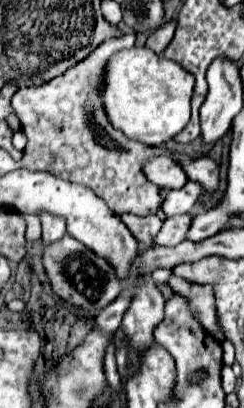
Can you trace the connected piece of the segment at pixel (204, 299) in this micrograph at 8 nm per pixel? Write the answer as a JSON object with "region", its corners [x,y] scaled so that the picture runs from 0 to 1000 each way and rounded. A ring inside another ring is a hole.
{"region":[[[717,669],[693,684],[693,699],[717,718],[758,723],[799,762],[799,772],[816,777],[824,797],[848,806],[848,816],[865,816],[889,836],[922,836],[922,821],[889,792],[889,752],[881,752],[881,723],[873,723],[873,703],[865,699],[799,699],[775,694],[766,684],[725,679]]]}

